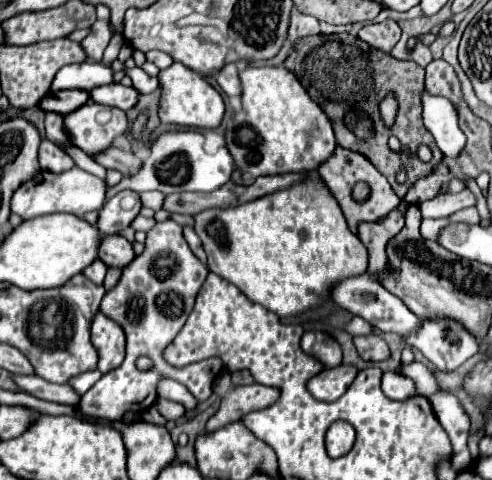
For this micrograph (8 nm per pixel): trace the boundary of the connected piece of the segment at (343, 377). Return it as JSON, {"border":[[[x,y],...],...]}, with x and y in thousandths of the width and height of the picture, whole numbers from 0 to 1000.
{"border":[[[683,763],[683,767],[663,767],[646,783],[638,783],[626,796],[626,813],[638,829],[659,833],[659,838],[679,838],[691,829],[715,792],[724,788],[728,767],[724,763]]]}

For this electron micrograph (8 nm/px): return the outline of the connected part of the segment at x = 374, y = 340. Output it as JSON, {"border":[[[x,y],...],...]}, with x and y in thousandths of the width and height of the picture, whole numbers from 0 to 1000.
{"border":[[[744,696],[744,700],[720,700],[715,704],[728,738],[740,746],[740,750],[752,750],[752,754],[772,754],[772,750],[785,750],[793,742],[789,733],[789,721],[785,713],[768,700],[768,696]]]}

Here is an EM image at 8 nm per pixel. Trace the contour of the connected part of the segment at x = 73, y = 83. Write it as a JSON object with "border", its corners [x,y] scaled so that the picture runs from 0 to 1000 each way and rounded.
{"border":[[[167,129],[167,133],[142,133],[122,142],[122,150],[114,154],[102,192],[118,192],[118,188],[138,188],[138,183],[154,183],[154,188],[183,188],[207,175],[224,175],[228,171],[228,146],[215,142],[211,133],[195,133],[195,129]]]}

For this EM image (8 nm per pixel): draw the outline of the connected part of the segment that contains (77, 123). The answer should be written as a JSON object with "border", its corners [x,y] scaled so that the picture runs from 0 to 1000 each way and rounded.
{"border":[[[175,213],[146,238],[130,242],[130,275],[138,275],[142,296],[175,321],[207,317],[252,271],[256,233],[195,213]]]}

